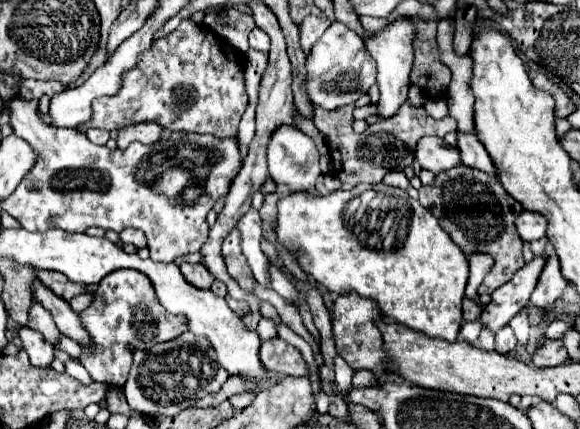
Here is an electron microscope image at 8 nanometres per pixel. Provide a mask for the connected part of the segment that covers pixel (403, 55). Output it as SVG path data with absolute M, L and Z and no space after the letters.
M401 18L393 24L383 26L379 32L371 34L369 40L365 40L367 50L371 50L371 56L377 62L377 84L381 90L381 98L377 104L377 116L379 118L391 118L397 114L399 106L407 100L407 90L409 90L409 72L413 64L413 34L415 34L415 24L407 18Z

